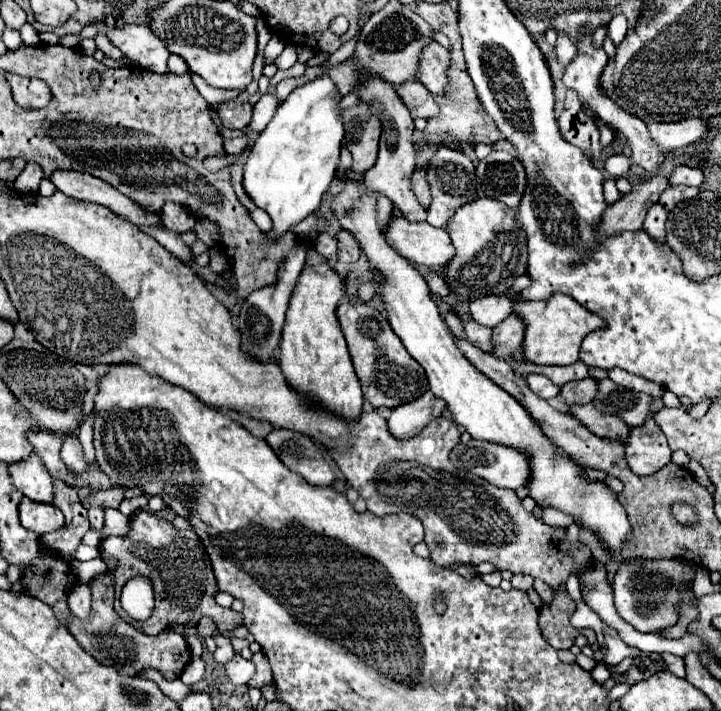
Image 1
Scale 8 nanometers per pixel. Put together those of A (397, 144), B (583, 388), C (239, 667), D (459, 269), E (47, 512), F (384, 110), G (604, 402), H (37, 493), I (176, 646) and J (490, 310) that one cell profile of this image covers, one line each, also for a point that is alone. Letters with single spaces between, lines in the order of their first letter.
A F
B
C
D
E
G
H
I
J

